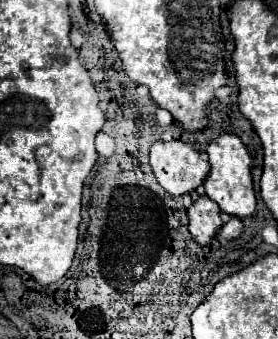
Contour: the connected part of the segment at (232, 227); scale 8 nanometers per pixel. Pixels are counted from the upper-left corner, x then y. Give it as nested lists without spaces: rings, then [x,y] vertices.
[[[228,218],[228,222],[220,228],[220,236],[228,240],[236,240],[242,234],[242,222],[238,218]]]

